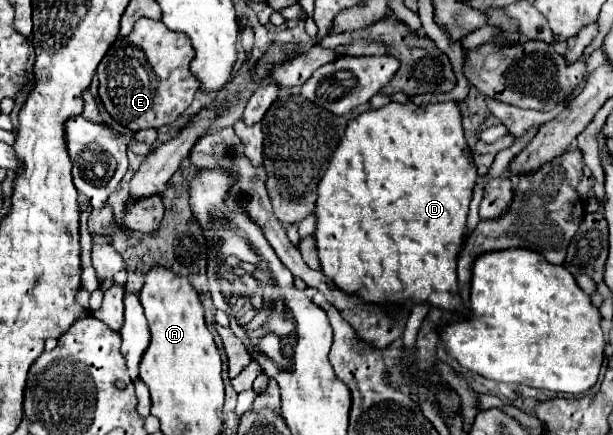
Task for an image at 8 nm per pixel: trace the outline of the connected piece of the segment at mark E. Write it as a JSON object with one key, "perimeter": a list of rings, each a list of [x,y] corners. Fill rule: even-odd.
{"perimeter":[[[140,18],[134,30],[126,38],[118,38],[98,64],[100,100],[108,114],[132,132],[172,124],[200,88],[200,80],[190,70],[192,60],[194,48],[188,36],[168,30],[162,20]]]}

